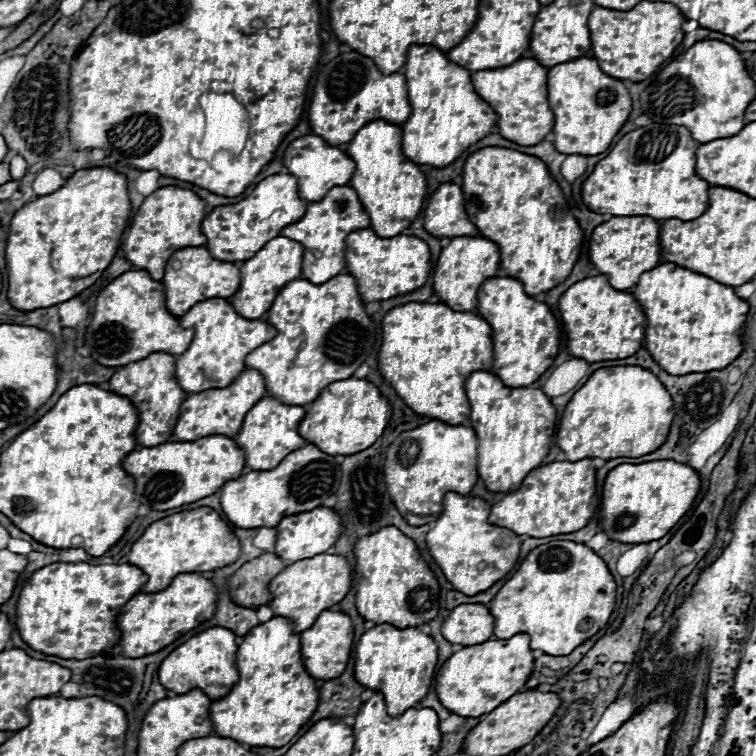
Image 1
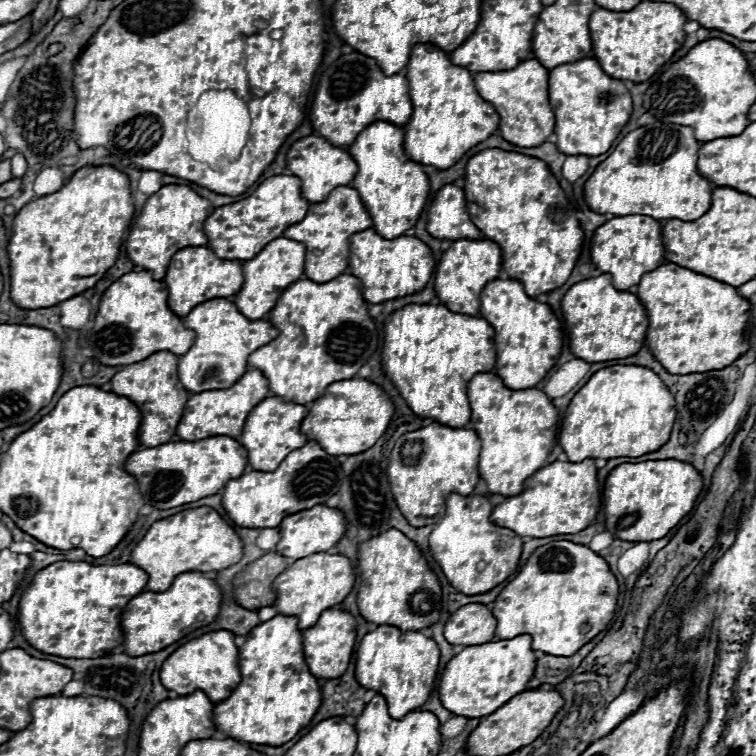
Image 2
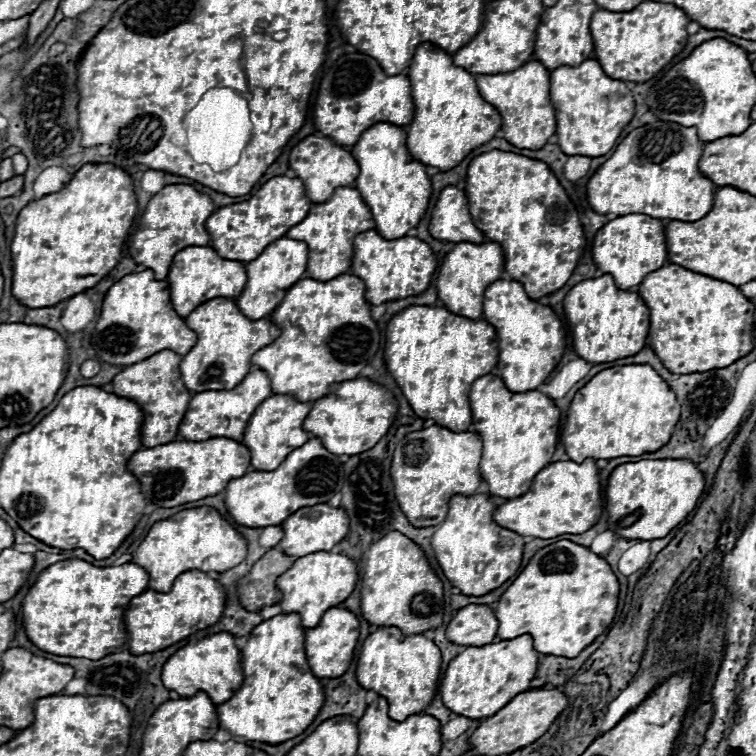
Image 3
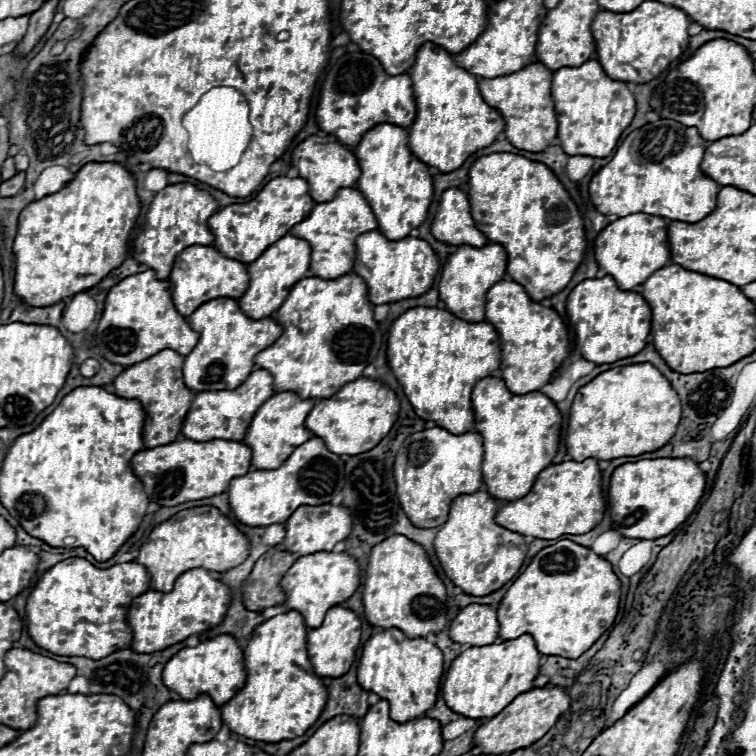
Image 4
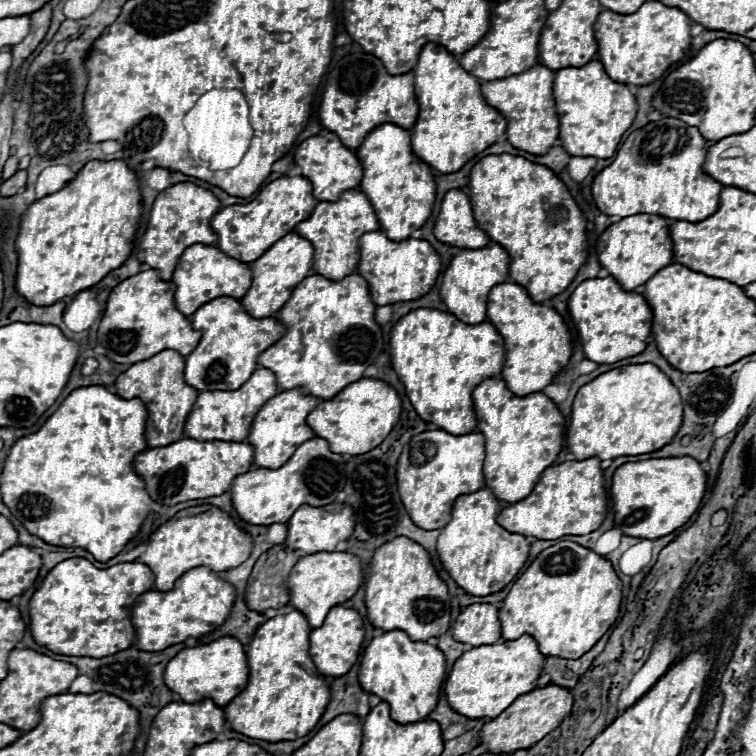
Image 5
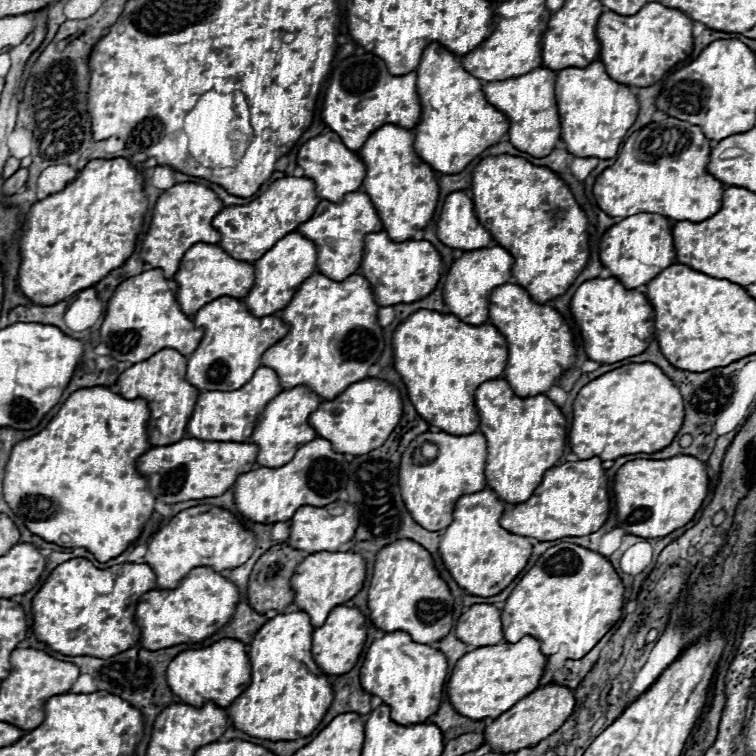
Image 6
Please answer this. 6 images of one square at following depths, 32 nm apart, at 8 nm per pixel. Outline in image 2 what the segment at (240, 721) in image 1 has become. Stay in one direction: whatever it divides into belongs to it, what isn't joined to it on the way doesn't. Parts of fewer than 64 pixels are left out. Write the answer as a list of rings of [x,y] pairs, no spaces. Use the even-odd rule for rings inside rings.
[[[274,616],[256,626],[240,648],[242,682],[228,700],[214,704],[216,728],[252,744],[282,746],[306,728],[322,704],[322,690],[304,662],[296,616]]]

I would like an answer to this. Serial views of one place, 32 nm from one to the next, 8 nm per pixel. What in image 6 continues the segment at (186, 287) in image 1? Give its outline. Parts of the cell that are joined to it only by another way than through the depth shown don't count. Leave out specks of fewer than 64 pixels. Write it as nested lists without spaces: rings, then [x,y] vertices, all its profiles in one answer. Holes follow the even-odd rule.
[[[198,242],[184,254],[184,258],[180,262],[180,270],[176,272],[174,280],[180,286],[178,302],[180,302],[182,312],[196,314],[202,306],[210,304],[212,300],[216,300],[220,296],[246,298],[254,286],[254,266],[250,262],[234,260],[220,246]]]

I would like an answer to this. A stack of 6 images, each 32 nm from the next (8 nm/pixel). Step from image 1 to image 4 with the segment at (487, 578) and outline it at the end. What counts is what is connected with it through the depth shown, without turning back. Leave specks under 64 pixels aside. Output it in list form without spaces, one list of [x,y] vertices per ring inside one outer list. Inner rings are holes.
[[[490,492],[462,494],[454,498],[448,522],[438,530],[436,556],[448,578],[466,594],[486,596],[500,590],[524,564],[528,542],[522,534],[510,532],[494,522],[498,508]]]

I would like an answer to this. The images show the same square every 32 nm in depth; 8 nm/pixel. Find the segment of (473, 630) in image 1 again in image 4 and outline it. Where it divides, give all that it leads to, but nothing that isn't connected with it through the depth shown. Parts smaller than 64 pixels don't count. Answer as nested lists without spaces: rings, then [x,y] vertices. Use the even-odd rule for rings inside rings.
[[[490,604],[466,606],[452,620],[448,632],[450,632],[450,638],[460,644],[472,644],[472,646],[494,644],[500,632],[496,608]]]

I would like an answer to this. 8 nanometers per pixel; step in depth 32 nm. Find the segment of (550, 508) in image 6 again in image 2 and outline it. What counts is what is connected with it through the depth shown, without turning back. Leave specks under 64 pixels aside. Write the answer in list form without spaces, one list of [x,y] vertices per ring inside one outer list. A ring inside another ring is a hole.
[[[592,458],[582,462],[552,462],[540,468],[526,482],[526,490],[518,496],[506,498],[492,512],[492,522],[510,528],[520,536],[530,538],[550,538],[558,534],[578,534],[586,530],[600,512],[600,492],[598,492],[598,468]]]

